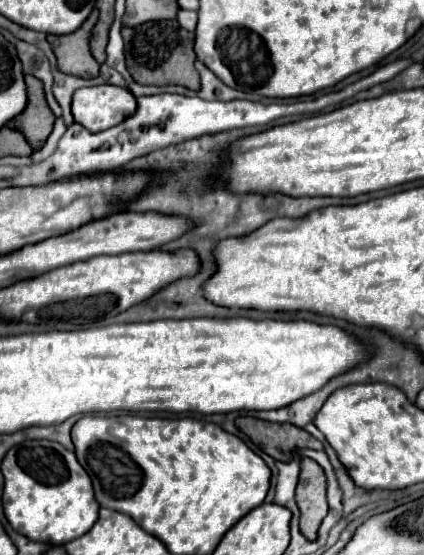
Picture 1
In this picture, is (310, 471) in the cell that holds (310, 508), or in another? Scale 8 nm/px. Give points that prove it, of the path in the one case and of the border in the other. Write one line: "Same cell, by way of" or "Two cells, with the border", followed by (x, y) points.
Same cell, by way of (317, 490)

